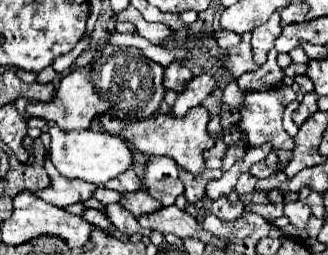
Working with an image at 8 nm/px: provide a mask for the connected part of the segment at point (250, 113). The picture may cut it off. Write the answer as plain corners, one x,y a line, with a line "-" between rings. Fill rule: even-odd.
287,85
245,95
247,107
241,111
239,129
247,133
249,147
263,143
273,143
277,149
287,151
295,147
293,139
283,129
283,111
291,101
295,101
295,91

